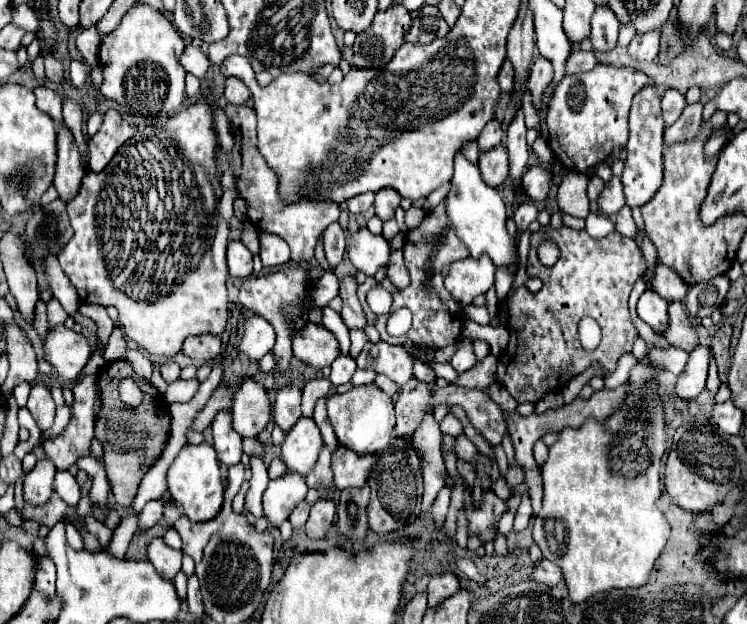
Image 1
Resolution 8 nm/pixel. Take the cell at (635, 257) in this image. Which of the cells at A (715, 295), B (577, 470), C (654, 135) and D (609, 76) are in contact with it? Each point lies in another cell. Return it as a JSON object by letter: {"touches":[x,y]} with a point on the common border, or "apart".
{"A":"apart","B":{"touches":[633,342]},"C":"apart","D":"apart"}

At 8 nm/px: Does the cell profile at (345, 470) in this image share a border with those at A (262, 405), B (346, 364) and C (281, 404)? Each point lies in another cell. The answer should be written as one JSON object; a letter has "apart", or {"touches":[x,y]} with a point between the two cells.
{"A":"apart","B":"apart","C":"apart"}

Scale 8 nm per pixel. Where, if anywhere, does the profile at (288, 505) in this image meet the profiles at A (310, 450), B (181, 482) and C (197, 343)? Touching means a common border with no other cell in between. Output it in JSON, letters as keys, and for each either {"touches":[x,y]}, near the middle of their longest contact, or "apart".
{"A":{"touches":[297,472]},"B":"apart","C":"apart"}

